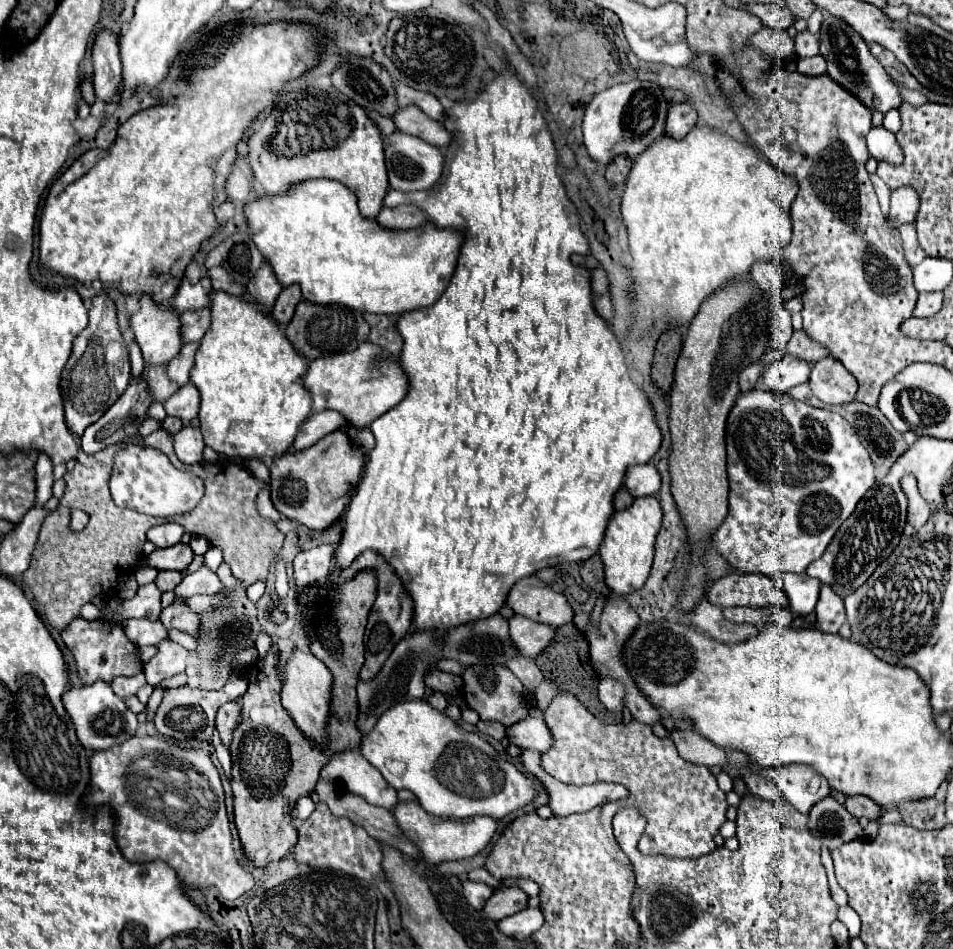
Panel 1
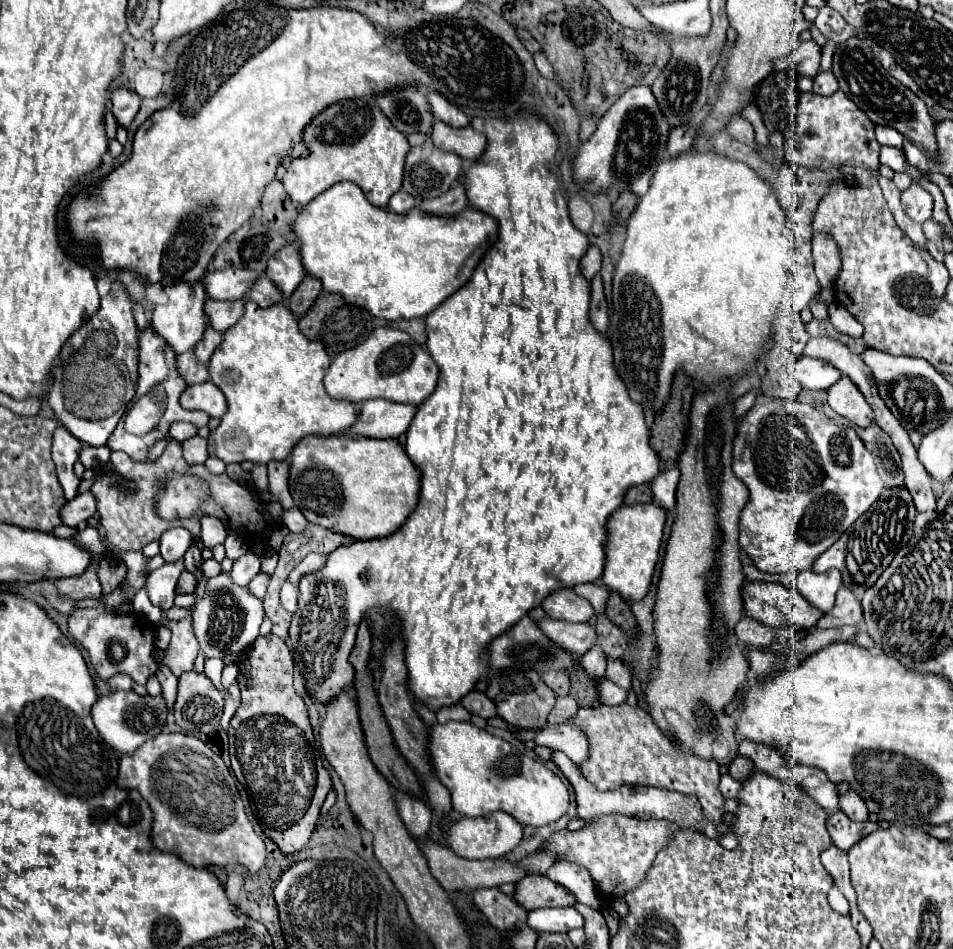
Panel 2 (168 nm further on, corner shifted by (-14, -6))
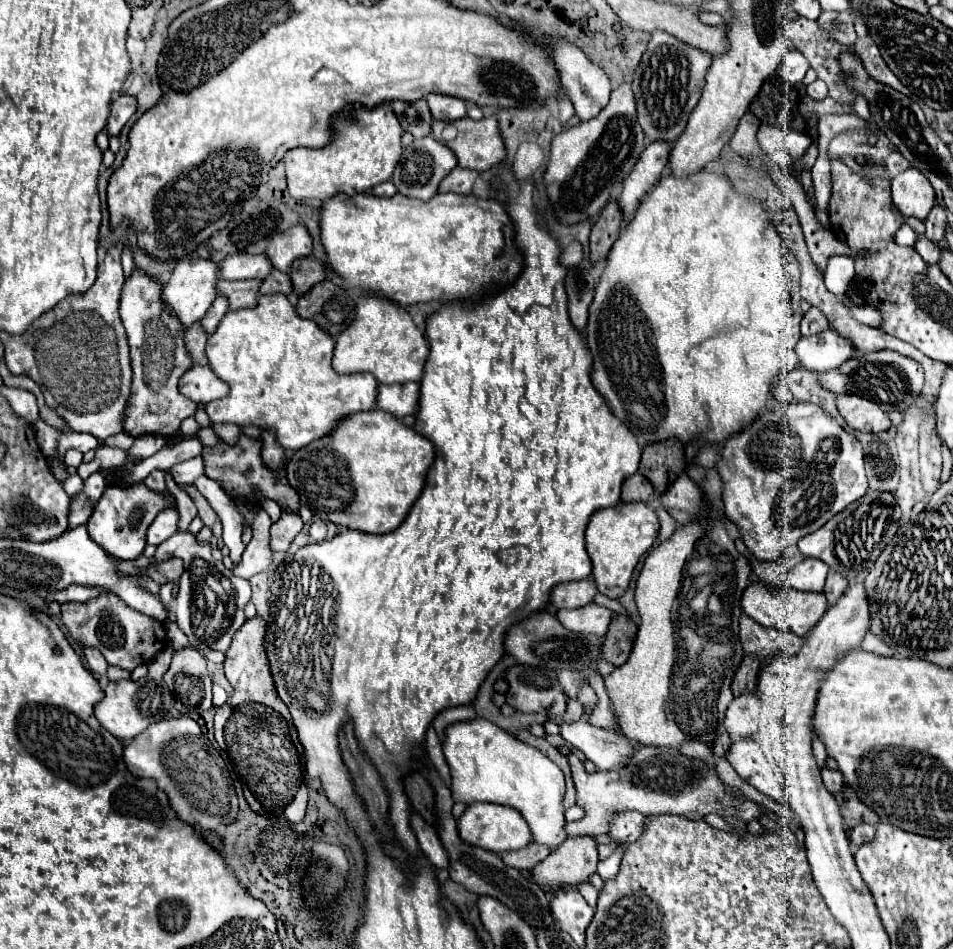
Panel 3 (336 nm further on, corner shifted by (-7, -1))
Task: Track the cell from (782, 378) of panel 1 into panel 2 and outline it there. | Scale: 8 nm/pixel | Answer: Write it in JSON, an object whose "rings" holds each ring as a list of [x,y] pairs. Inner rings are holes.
{"rings":[[[810,356],[798,358],[792,368],[792,374],[802,388],[810,388],[810,390],[828,390],[842,376],[842,372],[830,362]]]}

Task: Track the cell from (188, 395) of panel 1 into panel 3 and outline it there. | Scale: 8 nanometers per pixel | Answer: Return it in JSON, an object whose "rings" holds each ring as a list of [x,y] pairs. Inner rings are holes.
{"rings":[[[191,367],[179,379],[179,391],[187,399],[203,405],[227,397],[227,389],[229,387],[225,387],[225,383],[221,383],[221,379],[217,379],[209,367]]]}

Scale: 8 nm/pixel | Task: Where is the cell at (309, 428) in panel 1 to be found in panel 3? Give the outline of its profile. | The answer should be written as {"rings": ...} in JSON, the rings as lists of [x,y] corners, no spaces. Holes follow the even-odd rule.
{"rings":[[[405,383],[401,387],[379,385],[375,407],[391,413],[395,419],[403,419],[405,415],[417,413],[417,399],[419,399],[419,385]]]}

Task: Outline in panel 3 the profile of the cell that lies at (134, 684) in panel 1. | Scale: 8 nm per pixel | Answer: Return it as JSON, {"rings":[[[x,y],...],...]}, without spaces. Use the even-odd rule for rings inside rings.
{"rings":[[[83,649],[85,651],[85,657],[87,657],[87,665],[89,665],[89,669],[93,671],[93,673],[97,673],[97,675],[105,675],[107,673],[107,667],[109,667],[109,663],[105,661],[105,657],[101,655],[101,651],[97,651],[97,649]]]}

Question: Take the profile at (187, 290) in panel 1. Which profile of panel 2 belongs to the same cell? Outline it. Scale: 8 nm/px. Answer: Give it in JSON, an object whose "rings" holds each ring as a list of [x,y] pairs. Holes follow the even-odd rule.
{"rings":[[[224,268],[224,270],[214,270],[206,276],[204,284],[208,290],[210,298],[216,300],[238,300],[246,296],[248,288],[260,278],[256,272],[248,270],[236,270],[236,268]]]}

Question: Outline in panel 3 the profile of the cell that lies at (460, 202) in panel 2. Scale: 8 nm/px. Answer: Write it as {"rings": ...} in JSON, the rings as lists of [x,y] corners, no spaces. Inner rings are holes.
{"rings":[[[455,167],[439,185],[437,193],[461,193],[461,195],[469,195],[471,187],[475,183],[475,179],[479,177],[479,173],[471,171],[471,169],[463,169],[463,167]]]}

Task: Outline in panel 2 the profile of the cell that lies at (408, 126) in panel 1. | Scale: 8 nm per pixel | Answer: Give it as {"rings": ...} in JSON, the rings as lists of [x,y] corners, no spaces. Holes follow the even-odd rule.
{"rings":[[[436,122],[432,128],[432,142],[448,152],[456,152],[462,160],[476,162],[486,148],[486,136],[474,128],[450,128],[444,122]]]}

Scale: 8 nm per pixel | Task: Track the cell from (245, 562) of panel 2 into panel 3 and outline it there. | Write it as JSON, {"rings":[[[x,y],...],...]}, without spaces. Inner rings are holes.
{"rings":[[[261,509],[255,517],[255,525],[253,525],[253,539],[251,543],[245,547],[241,561],[231,569],[233,575],[237,577],[245,577],[251,579],[255,573],[261,573],[265,569],[269,569],[271,561],[273,561],[273,551],[269,547],[269,527],[271,527],[271,519],[269,515]]]}

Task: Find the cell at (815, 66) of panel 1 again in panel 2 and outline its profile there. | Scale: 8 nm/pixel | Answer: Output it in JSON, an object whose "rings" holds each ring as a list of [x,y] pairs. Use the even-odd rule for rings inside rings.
{"rings":[[[820,72],[814,80],[814,92],[820,96],[830,96],[832,92],[838,90],[838,82],[832,72]]]}

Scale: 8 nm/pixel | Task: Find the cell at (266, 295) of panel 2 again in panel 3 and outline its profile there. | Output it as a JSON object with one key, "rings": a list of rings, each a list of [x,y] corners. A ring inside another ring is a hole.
{"rings":[[[273,269],[273,271],[263,279],[259,293],[263,293],[263,295],[275,295],[275,293],[289,295],[289,293],[291,293],[291,279],[289,279],[289,275]]]}

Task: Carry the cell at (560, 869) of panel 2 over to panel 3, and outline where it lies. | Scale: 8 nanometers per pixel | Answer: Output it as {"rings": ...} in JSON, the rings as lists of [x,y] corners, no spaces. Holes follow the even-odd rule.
{"rings":[[[477,717],[473,721],[453,723],[445,729],[443,755],[451,769],[451,793],[455,801],[465,805],[489,801],[517,809],[531,827],[533,841],[547,845],[551,853],[567,839],[561,807],[565,795],[563,773],[541,751],[517,741],[495,723]]]}

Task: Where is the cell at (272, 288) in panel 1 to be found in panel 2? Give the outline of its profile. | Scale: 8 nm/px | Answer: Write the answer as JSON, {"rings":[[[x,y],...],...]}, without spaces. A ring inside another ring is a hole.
{"rings":[[[296,240],[286,244],[274,256],[270,256],[266,276],[282,290],[284,298],[290,298],[296,284],[300,284],[306,276],[302,260],[300,260],[300,248],[298,248]]]}

